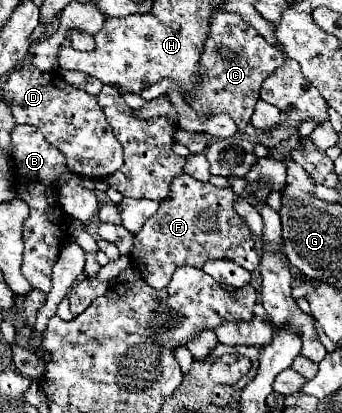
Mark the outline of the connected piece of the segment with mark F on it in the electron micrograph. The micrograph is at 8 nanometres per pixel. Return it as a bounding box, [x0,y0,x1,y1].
[131,175,261,289]

